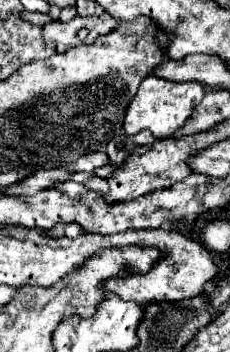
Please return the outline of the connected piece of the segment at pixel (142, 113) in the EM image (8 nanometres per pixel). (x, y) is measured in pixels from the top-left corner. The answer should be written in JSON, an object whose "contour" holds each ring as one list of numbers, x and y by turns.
{"contour":[[147,75,133,97,133,101,127,107,125,115,125,133,127,135,137,135,143,129,149,129,157,139,165,139,175,135,187,121,189,115,193,115,193,107,201,103,205,95,205,89,201,83,177,83,177,81,167,81,157,75]]}

